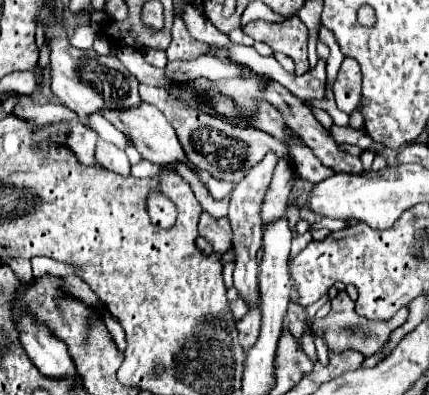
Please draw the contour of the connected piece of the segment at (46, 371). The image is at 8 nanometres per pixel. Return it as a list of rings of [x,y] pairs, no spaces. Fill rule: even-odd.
[[[29,315],[19,319],[21,343],[39,371],[49,379],[75,379],[77,369],[63,341],[53,337],[45,325],[35,323]]]

